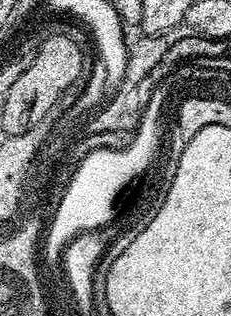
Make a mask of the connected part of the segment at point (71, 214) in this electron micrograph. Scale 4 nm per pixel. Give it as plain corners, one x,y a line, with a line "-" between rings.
137,122
136,132
131,140
122,148
108,148
95,150
89,153
74,172
69,185
59,199
58,207
47,222
47,232
43,237
43,257
55,263
62,260
62,253
68,248
70,241
67,235
73,238
81,233
91,233
104,230
113,217
113,208
117,205
117,196
136,182
153,162
153,156
161,140
157,137
143,135
144,123

